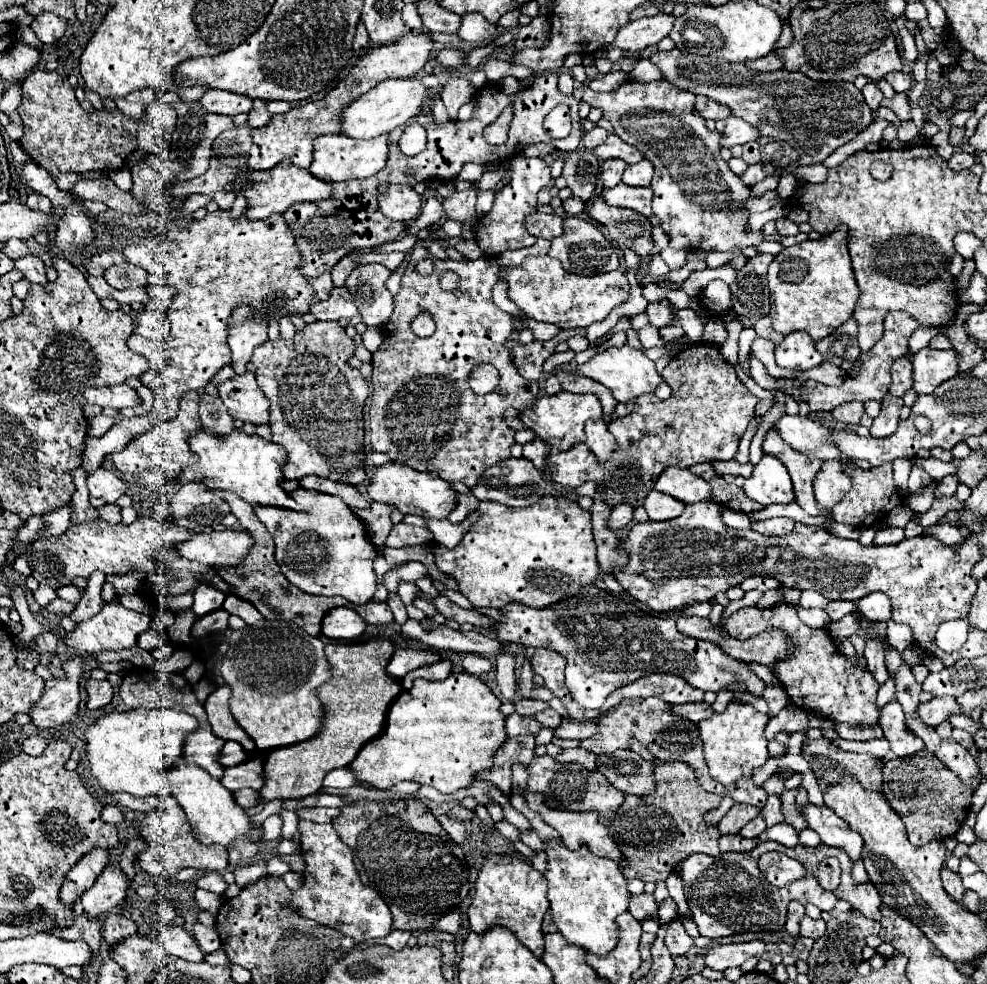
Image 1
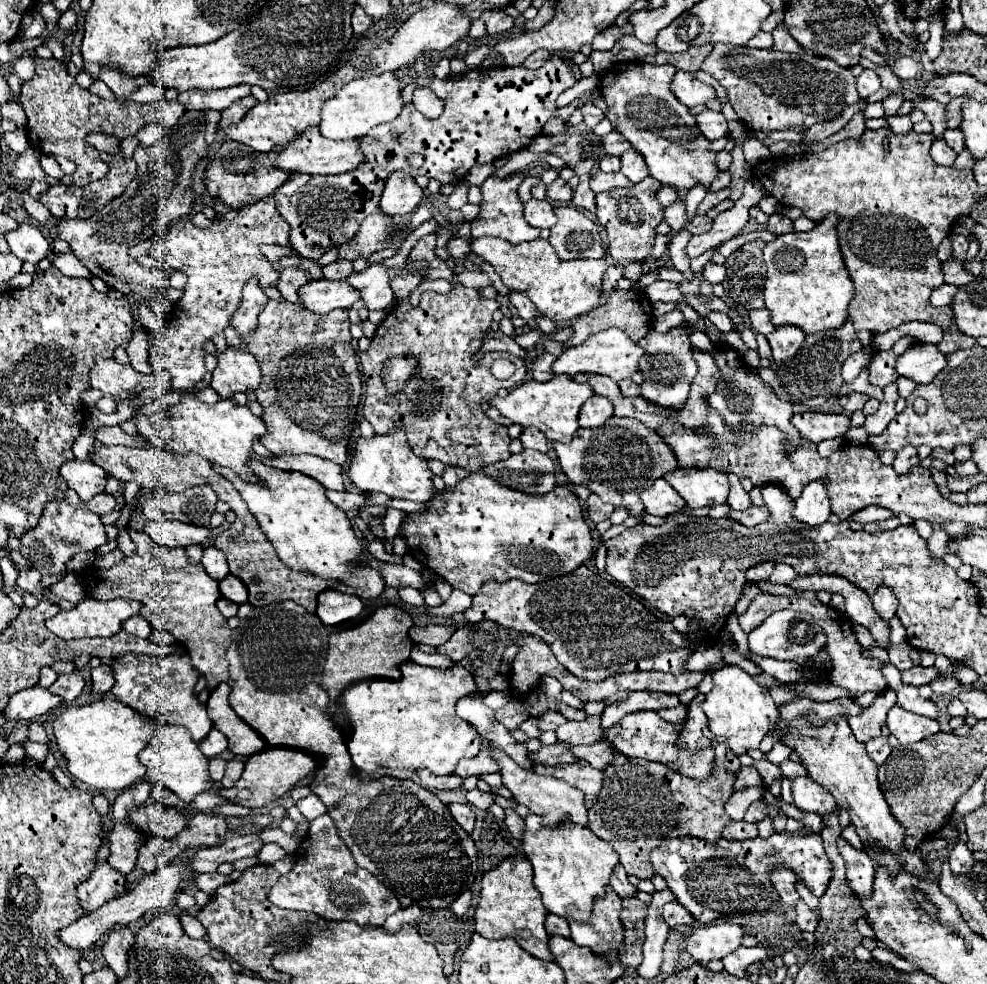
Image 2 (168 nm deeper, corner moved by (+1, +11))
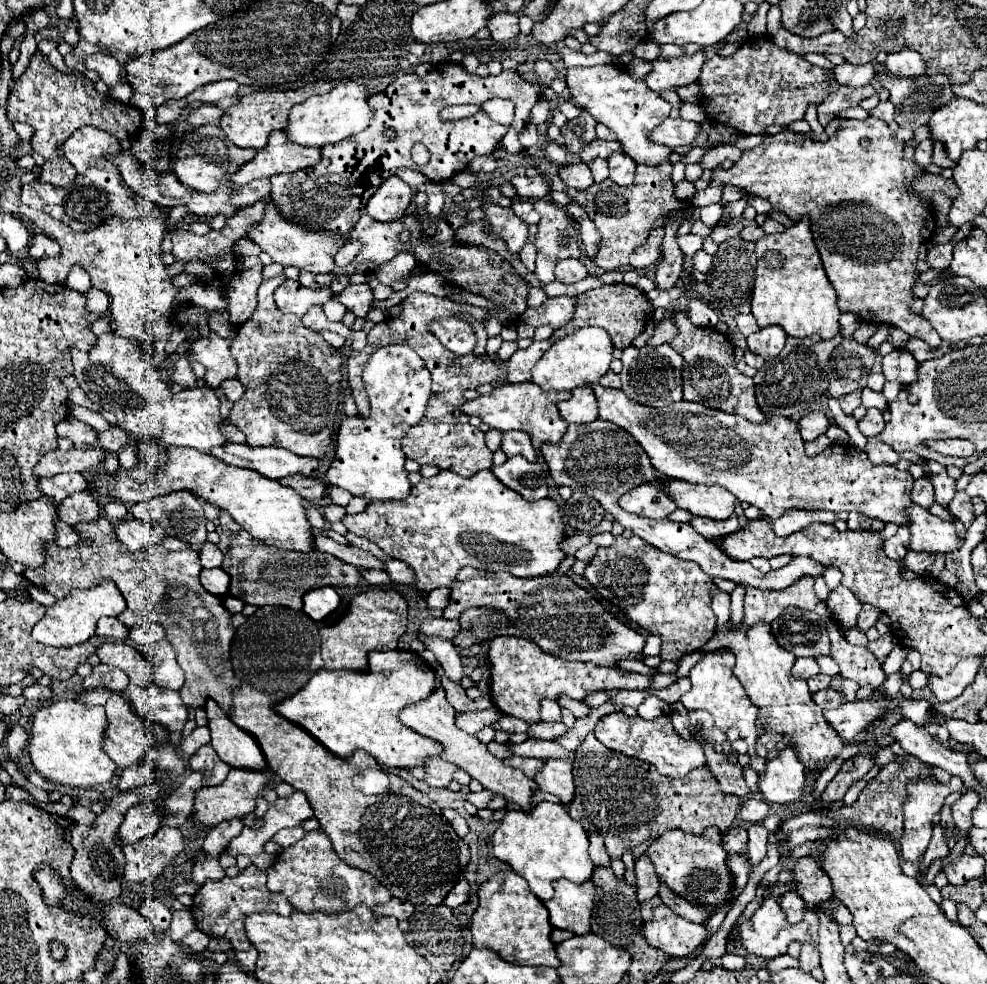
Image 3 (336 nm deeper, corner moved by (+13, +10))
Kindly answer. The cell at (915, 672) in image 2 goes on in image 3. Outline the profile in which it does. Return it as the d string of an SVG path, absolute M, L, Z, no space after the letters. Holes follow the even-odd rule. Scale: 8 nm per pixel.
M884 698L846 702L840 708L826 708L824 718L838 732L838 736L854 740L858 734L862 734L868 726L872 726L878 718L886 714L886 704L888 700Z

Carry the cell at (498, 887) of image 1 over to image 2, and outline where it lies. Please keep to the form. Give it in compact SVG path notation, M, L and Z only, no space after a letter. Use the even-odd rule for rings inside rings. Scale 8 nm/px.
M522 855L506 857L494 869L486 871L482 877L480 901L474 913L474 927L476 927L476 933L480 933L486 939L512 937L530 955L548 961L552 959L548 951L548 933L544 929L544 919L548 911L544 909L540 891L534 887L532 879L534 879L532 865Z

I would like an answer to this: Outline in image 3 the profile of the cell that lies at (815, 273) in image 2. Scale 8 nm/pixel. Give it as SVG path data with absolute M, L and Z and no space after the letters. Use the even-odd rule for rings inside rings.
M802 218L780 234L766 234L756 242L756 256L758 262L754 272L752 314L760 328L778 324L788 336L804 338L818 334L822 340L830 340L840 332L836 292L822 268L808 218Z

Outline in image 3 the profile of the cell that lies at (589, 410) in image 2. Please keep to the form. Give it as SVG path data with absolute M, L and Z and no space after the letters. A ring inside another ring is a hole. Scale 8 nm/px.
M580 386L572 390L570 400L560 402L558 410L562 418L570 424L588 424L598 418L598 404L590 386Z

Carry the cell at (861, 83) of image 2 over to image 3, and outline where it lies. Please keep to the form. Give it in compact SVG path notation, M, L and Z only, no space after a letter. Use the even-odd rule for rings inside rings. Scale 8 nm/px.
M844 62L844 64L840 64L840 66L834 66L832 74L834 74L834 78L836 78L842 86L858 88L858 86L866 86L866 84L872 82L874 66L872 66L872 64L854 66L854 64L850 64L850 62Z

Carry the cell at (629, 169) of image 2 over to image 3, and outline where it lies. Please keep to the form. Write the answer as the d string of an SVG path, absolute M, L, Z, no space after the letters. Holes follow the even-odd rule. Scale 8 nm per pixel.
M622 150L620 152L614 152L610 158L608 158L608 168L610 168L610 178L618 184L618 186L628 186L634 182L634 168L636 168L636 162L624 154Z

